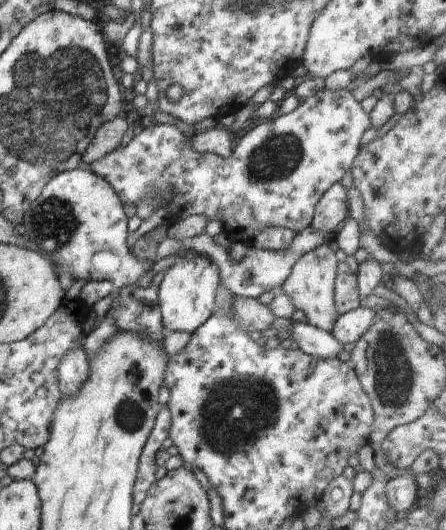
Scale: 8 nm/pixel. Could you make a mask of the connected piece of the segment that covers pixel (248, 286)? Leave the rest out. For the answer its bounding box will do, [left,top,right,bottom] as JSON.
[154,226,329,298]

